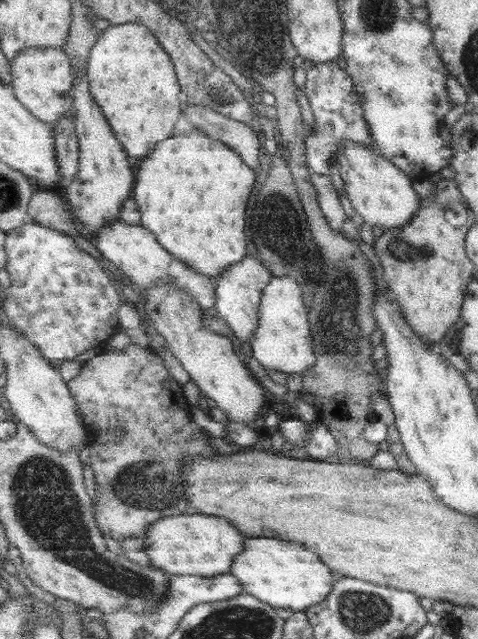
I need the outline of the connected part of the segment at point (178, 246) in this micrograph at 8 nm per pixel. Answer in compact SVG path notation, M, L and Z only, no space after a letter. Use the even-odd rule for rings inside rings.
M195 129L195 134L190 132L189 136L173 136L173 138L165 140L165 142L161 142L155 149L155 152L144 157L144 161L140 164L140 169L136 176L136 189L133 197L138 202L143 213L142 224L149 227L157 235L161 244L169 252L184 260L191 268L194 268L201 274L219 279L222 274L226 273L227 268L232 268L232 266L243 262L251 253L251 250L247 248L249 246L249 238L247 238L247 208L249 208L251 194L255 190L255 182L257 182L257 172L244 161L244 158L236 150L233 150L226 142L215 140L202 130Z

